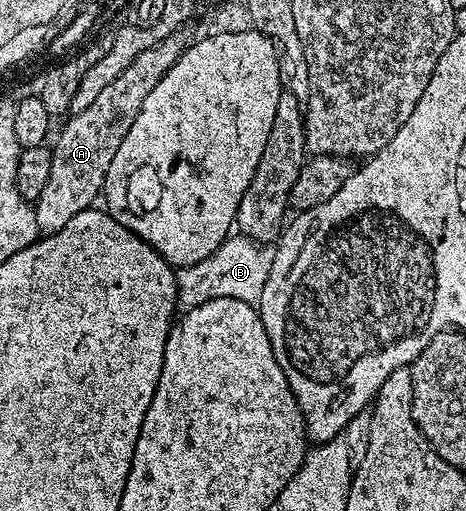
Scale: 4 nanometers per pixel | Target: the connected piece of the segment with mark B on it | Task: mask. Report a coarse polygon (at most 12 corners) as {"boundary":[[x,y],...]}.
{"boundary":[[231,235],[175,271],[177,307],[257,306],[273,247]]}

